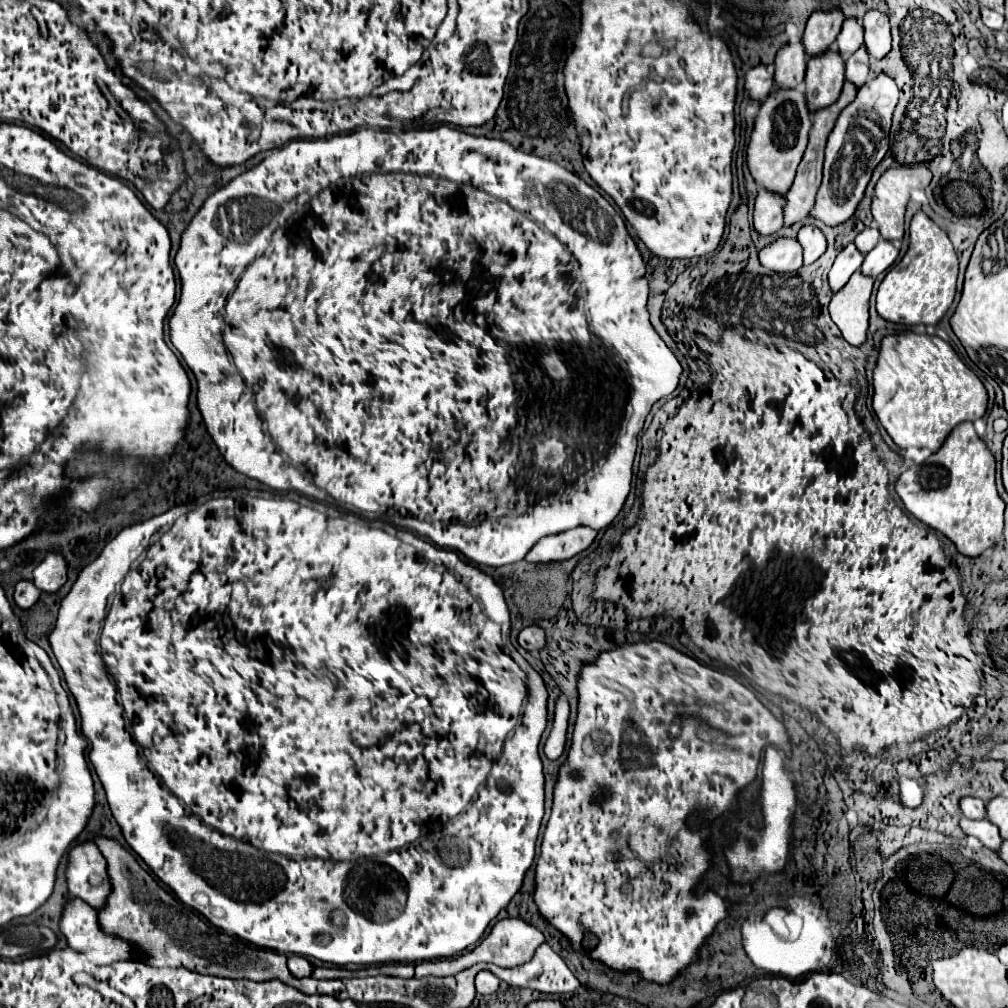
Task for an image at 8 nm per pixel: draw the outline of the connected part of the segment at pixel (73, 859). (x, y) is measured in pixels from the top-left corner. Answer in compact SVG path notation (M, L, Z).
M94 842L78 844L70 852L66 878L70 896L88 902L94 908L102 908L108 902L112 892L108 864Z

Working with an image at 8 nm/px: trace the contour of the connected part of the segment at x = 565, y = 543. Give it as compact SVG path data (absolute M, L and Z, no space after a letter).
M572 528L554 536L540 540L526 556L528 562L554 562L554 560L568 560L582 550L586 550L596 538L596 530L592 528Z

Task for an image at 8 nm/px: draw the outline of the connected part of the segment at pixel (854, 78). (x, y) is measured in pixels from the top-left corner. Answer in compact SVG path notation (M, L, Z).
M860 46L848 60L846 60L846 80L854 82L856 88L866 84L870 78L870 62L868 52L864 46Z

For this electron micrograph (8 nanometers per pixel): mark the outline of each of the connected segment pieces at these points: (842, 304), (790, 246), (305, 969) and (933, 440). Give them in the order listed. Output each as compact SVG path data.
M856 270L848 284L832 296L828 308L832 322L842 332L842 338L852 346L860 346L866 342L868 300L872 294L872 282L872 278Z
M782 236L760 250L760 262L774 272L796 272L802 266L802 254L804 248L796 238Z
M290 956L288 958L288 968L296 978L304 978L304 976L312 976L312 964L302 958L302 956Z
M902 332L892 334L882 340L878 362L874 368L874 396L872 396L872 408L880 420L880 424L886 428L890 438L900 448L928 448L936 452L946 436L952 432L954 426L958 426L964 420L978 420L986 414L988 406L988 392L980 378L956 356L952 346L944 342L938 336L930 334L914 334L914 332Z

